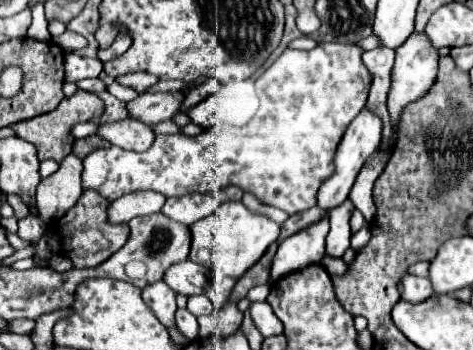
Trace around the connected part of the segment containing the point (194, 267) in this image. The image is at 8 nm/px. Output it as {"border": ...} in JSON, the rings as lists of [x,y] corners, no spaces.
{"border":[[[185,260],[171,266],[165,272],[163,280],[175,294],[183,294],[189,298],[189,296],[197,296],[205,292],[207,282],[209,282],[209,272],[201,264]]]}

